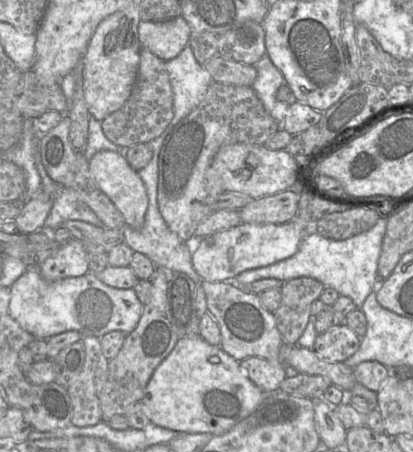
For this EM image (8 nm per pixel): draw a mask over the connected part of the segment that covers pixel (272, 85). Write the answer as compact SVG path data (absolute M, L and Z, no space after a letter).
M267 54L254 66L257 70L257 77L251 87L263 103L265 110L279 124L279 129L282 129L285 115L290 105L286 102L278 101L276 94L278 89L286 84L285 79Z

